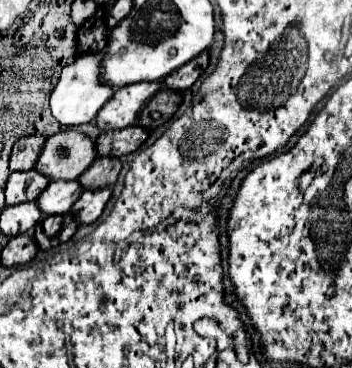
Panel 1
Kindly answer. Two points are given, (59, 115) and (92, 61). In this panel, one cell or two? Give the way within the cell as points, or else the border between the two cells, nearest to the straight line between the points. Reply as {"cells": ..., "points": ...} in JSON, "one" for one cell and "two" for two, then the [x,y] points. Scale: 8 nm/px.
{"cells":"one","points":[[83,89]]}

